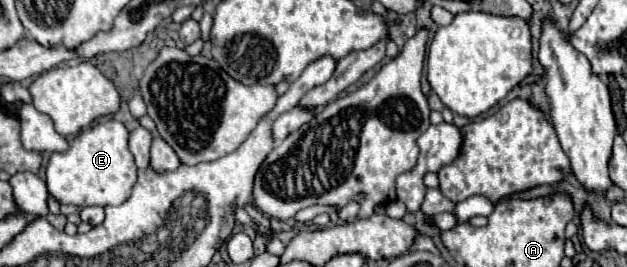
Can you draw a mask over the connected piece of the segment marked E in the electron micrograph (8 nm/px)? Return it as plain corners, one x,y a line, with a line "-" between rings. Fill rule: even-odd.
115,119
101,121
93,127
83,129
79,135
73,137
67,151
51,153
51,159
47,163
47,191
49,191
49,195
53,195
59,203
77,205
77,207
121,205
121,201
125,201
129,197
129,193
137,181
137,167
135,167
135,159
129,151
127,139
129,139
129,131
125,129
125,125
121,121
115,121

